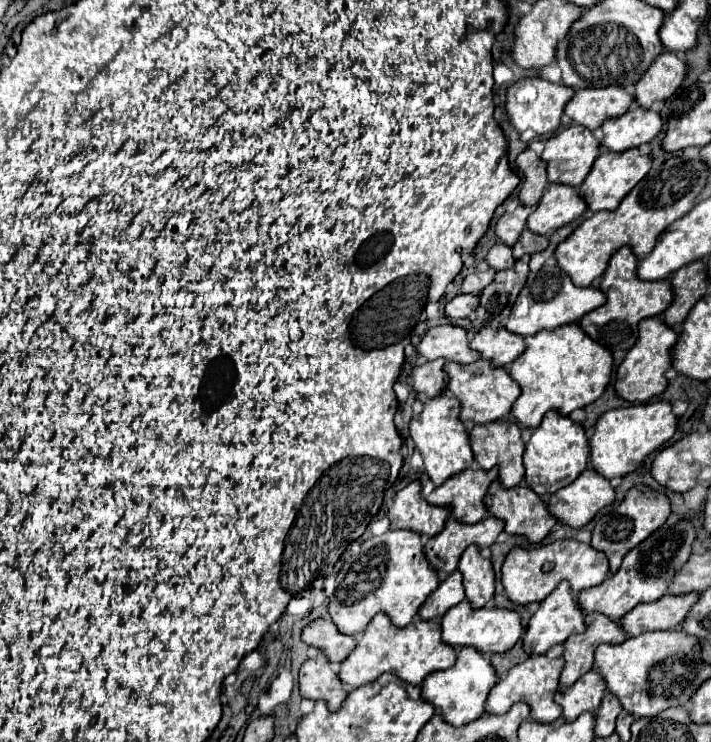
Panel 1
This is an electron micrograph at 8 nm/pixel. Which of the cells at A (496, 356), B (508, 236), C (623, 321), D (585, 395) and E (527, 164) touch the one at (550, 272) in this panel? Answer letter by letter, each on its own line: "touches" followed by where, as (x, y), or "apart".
A: touches (513, 332)
B: apart
C: touches (596, 307)
D: touches (551, 329)
E: apart

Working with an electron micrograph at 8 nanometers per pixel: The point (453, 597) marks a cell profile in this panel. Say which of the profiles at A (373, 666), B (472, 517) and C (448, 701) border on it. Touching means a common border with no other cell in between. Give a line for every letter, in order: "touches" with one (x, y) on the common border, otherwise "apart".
A: touches (428, 619)
B: apart
C: apart

